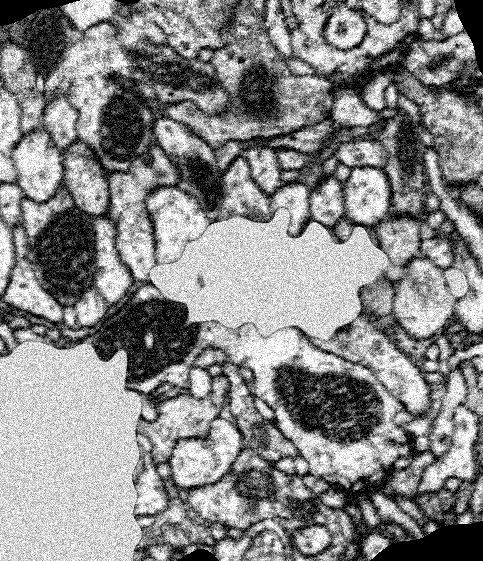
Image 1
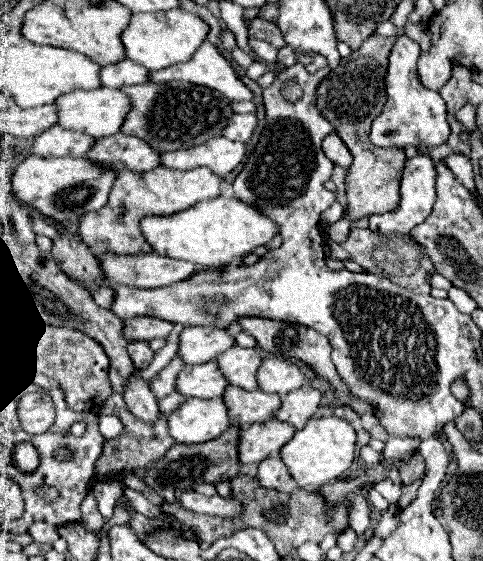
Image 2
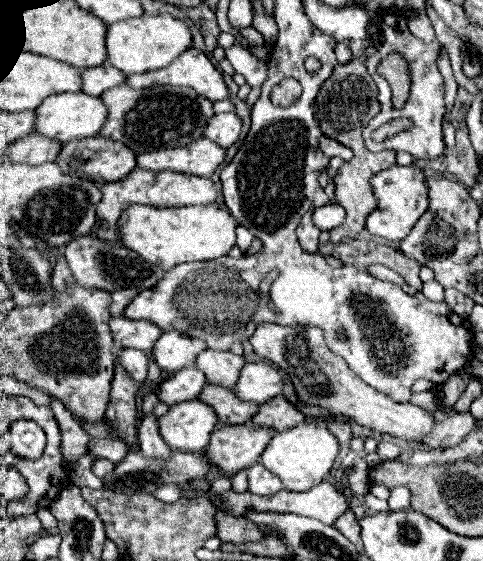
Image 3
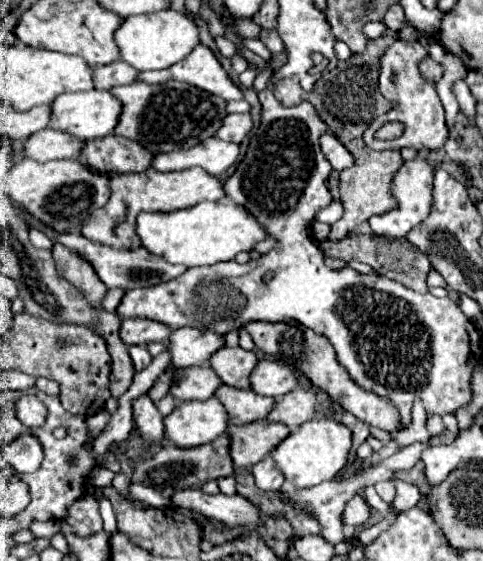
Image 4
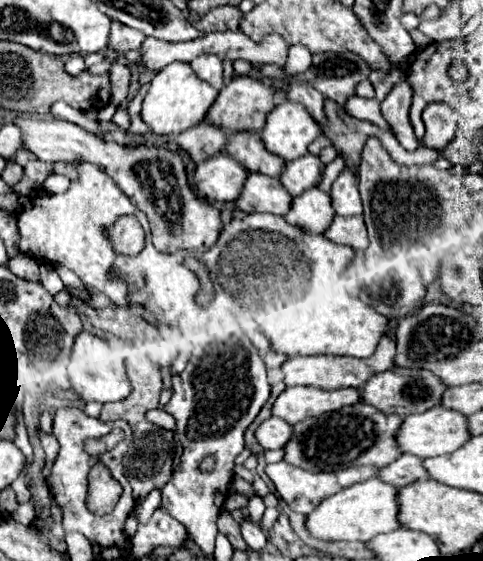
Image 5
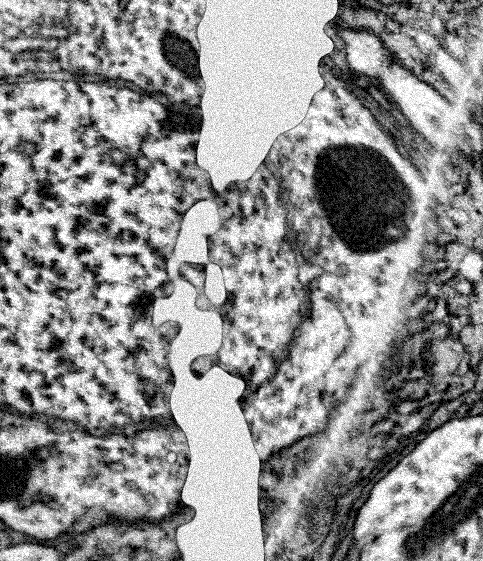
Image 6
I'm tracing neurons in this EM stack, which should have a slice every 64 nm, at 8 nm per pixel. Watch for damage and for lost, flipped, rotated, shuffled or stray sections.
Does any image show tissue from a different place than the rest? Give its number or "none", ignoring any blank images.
6

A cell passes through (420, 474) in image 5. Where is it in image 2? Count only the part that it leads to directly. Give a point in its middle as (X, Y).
(128, 72)

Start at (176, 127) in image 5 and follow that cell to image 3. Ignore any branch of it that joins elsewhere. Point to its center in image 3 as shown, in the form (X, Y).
(302, 457)

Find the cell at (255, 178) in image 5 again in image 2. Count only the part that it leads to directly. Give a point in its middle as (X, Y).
(241, 366)

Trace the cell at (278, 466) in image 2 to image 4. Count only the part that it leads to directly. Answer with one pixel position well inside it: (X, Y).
(268, 478)

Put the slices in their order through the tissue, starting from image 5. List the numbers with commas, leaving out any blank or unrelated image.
5, 3, 1, 4, 2

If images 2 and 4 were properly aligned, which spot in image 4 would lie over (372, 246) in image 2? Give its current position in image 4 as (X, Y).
(372, 246)

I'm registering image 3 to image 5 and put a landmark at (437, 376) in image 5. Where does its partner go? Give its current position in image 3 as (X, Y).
(55, 175)

